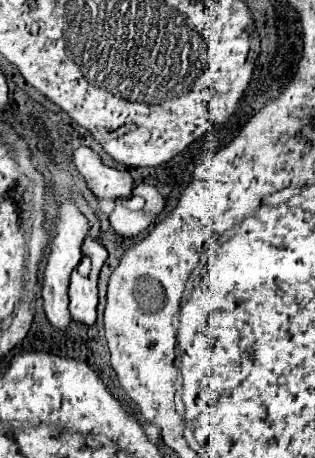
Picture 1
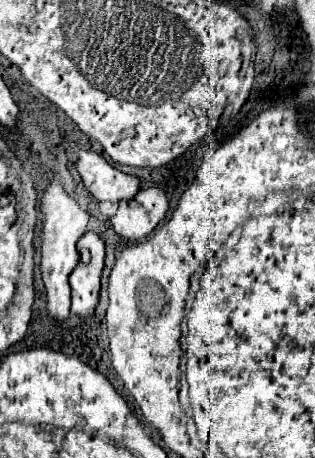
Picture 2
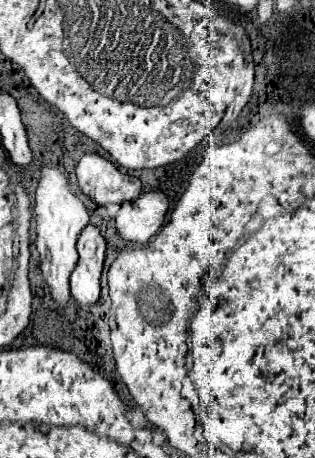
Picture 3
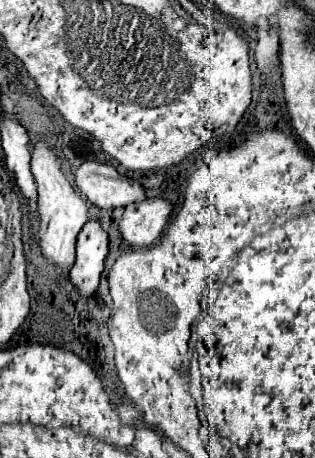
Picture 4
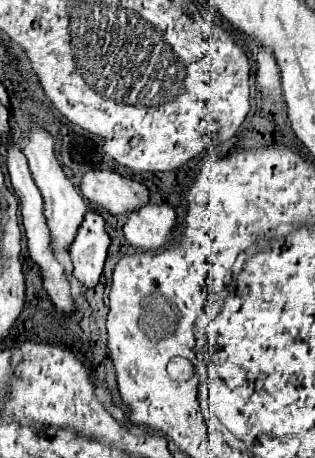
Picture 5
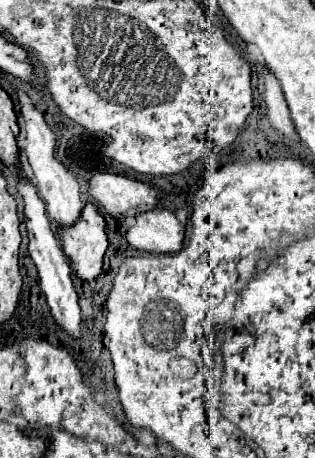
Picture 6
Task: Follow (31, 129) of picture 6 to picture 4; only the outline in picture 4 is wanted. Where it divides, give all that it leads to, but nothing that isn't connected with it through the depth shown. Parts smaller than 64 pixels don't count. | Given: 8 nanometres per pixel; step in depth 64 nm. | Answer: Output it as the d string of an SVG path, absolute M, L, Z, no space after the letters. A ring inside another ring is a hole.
M40 140L32 144L30 148L32 160L30 168L38 186L38 214L40 214L40 250L46 260L56 264L60 272L68 272L70 266L74 264L74 246L76 246L76 236L80 228L88 220L88 206L86 202L74 192L66 176L62 174L58 156L52 152L46 140Z

